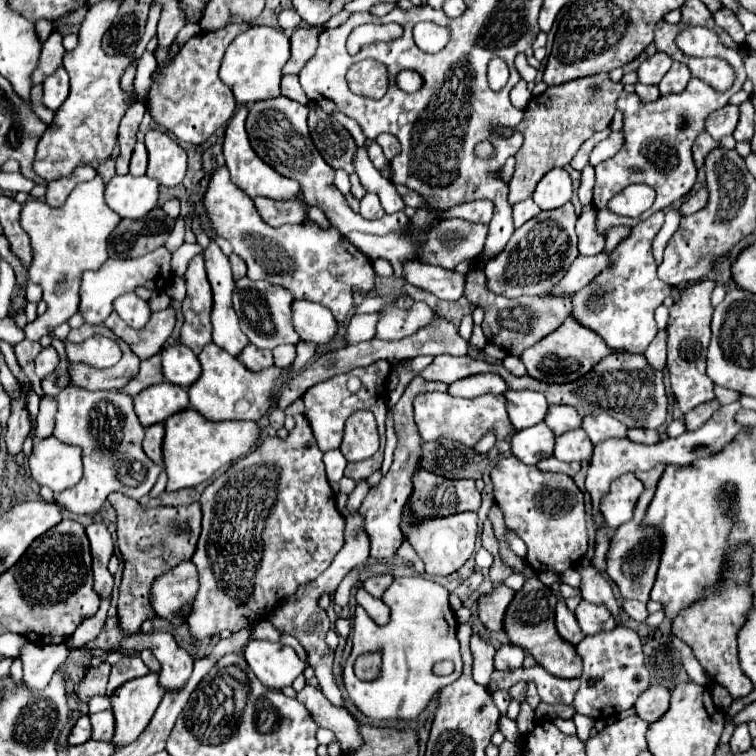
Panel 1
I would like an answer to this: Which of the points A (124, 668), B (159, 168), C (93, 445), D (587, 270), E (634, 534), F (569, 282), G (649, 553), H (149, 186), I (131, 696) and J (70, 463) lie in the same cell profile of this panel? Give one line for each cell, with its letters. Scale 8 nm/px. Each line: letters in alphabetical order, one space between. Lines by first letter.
A
B
C
D F
E G
H
I
J

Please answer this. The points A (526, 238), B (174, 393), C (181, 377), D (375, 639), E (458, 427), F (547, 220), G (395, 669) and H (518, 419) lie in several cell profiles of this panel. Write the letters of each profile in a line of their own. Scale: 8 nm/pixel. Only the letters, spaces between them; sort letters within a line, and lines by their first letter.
A F
B
C
D G
E
H

